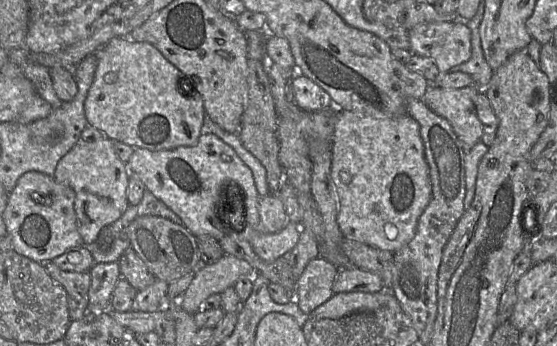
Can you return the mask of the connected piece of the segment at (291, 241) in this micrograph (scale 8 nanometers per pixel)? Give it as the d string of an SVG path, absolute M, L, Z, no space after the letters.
M202 133L198 139L198 142L194 146L181 146L171 150L160 150L152 151L144 148L135 148L133 154L131 155L129 161L126 163L127 168L130 172L130 175L136 175L143 182L146 187L146 190L150 191L156 198L164 202L176 215L178 215L182 221L182 224L191 231L195 236L196 235L209 235L215 240L219 241L221 238L228 234L239 234L243 236L251 245L255 253L266 262L273 262L278 258L282 257L289 251L291 251L294 246L297 244L300 238L301 231L300 225L296 225L294 222L289 221L288 224L279 232L276 233L262 233L258 230L259 225L259 211L258 211L258 202L259 202L259 193L257 191L254 177L251 169L240 159L235 150L221 140L218 136L212 133Z

